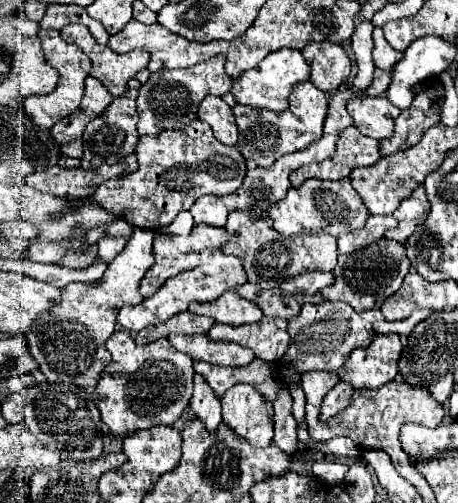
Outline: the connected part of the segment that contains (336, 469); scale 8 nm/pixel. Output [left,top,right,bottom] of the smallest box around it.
[312,461,348,487]

